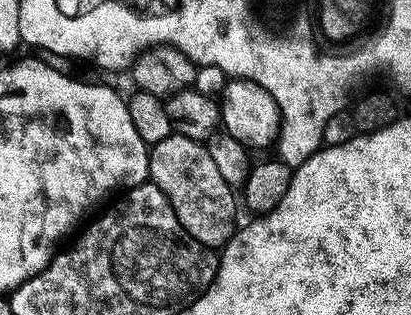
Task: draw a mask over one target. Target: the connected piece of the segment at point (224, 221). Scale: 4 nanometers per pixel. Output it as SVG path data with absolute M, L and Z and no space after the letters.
M174 134L163 138L163 142L152 145L149 149L149 180L157 184L159 190L165 192L165 197L171 202L183 230L187 230L187 234L191 234L191 238L198 240L204 248L214 250L224 248L233 237L234 232L237 231L239 227L239 221L237 221L239 200L237 196L233 197L234 185L227 183L223 174L219 174L208 147L202 141Z

